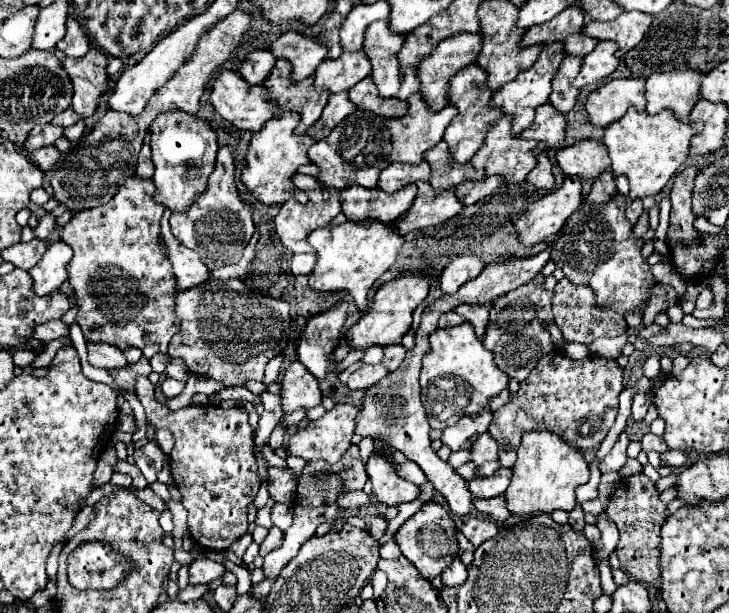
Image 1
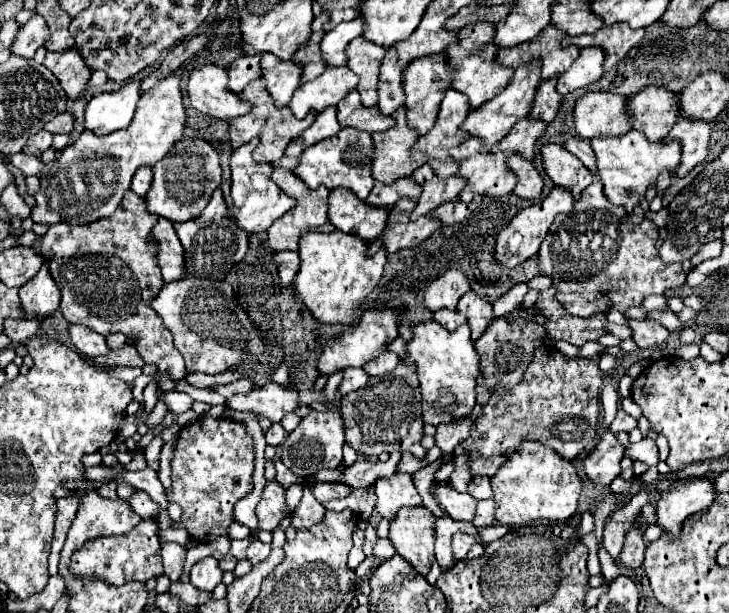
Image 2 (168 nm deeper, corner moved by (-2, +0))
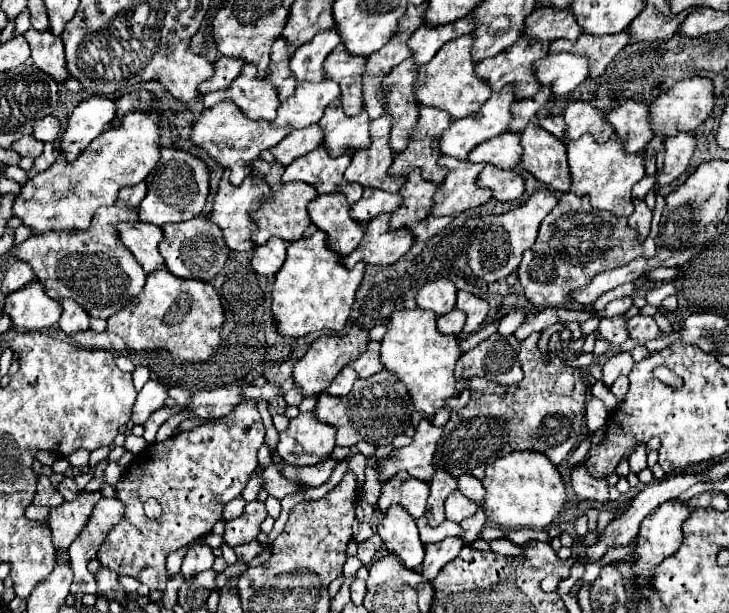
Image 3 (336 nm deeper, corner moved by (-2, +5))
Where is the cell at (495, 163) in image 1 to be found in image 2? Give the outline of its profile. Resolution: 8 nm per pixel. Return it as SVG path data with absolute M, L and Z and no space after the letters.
M472 137L448 151L448 155L460 165L458 177L466 181L458 195L464 203L470 203L476 195L508 195L516 185L516 177L506 169L506 153L482 153L480 147L482 143Z

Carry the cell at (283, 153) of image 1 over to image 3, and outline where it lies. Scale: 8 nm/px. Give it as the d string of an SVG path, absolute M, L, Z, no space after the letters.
M246 176L240 186L234 186L230 182L220 182L210 220L224 230L224 242L228 244L230 250L248 252L250 248L254 248L252 232L256 230L256 224L252 224L252 208L256 208L260 200L268 200L268 196L272 196L272 188L268 188L264 180L252 180L252 176Z

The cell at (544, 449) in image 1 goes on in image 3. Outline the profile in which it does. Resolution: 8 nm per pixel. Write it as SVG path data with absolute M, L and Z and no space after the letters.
M516 450L516 452L510 452L508 456L496 458L492 464L486 466L486 476L482 484L488 490L482 502L488 520L508 530L546 528L564 512L568 502L566 486L558 468L542 452Z

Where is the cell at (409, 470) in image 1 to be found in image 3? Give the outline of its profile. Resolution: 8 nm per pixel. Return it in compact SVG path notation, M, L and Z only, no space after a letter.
M324 460L322 464L314 464L314 466L304 466L304 468L294 468L294 466L288 466L286 464L286 468L284 468L284 476L288 476L288 478L292 478L292 480L300 480L302 484L306 484L306 486L322 486L328 478L330 478L330 474L332 474L332 470L336 468L340 464L340 460Z

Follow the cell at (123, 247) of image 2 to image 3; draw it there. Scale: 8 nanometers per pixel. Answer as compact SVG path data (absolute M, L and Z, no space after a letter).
M116 202L108 208L100 208L88 230L70 230L70 232L44 232L34 234L26 242L12 248L12 256L28 262L36 278L44 284L44 290L54 300L72 298L76 300L90 318L108 318L114 312L120 312L124 304L132 304L140 290L144 290L146 272L136 264L136 258L124 244L120 244L118 224L134 222L136 208L124 208Z

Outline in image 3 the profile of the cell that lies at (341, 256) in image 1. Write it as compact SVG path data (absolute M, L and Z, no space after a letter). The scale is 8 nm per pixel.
M320 230L310 238L292 242L272 290L272 314L278 324L278 332L294 338L316 330L340 332L346 326L356 298L356 288L360 286L364 272L366 264L356 264L352 270L344 268L340 254L328 248L328 238Z

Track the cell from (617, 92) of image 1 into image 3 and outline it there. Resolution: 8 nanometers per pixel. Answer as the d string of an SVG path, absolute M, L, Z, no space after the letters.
M570 100L564 110L564 122L568 124L566 136L570 136L570 140L578 140L584 132L590 132L598 142L606 142L614 136L614 128L604 122L604 116L604 112L592 108L592 104L584 100Z

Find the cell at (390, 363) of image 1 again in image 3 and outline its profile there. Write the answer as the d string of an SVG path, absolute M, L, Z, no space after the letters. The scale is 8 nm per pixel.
M368 350L368 352L364 352L356 362L352 362L350 366L358 372L360 378L368 378L368 376L384 370L384 366L380 364L380 356L378 356L378 354L380 354L380 352L370 352L370 350Z

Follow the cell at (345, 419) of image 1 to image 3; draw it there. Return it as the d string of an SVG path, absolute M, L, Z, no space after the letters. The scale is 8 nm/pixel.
M302 412L290 420L286 432L280 432L276 452L284 462L292 466L314 466L324 462L332 454L334 446L336 446L336 428L332 428L332 424L324 424L316 420L314 412Z

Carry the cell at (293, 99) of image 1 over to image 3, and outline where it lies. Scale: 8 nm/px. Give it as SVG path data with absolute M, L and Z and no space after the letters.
M226 100L202 112L192 130L192 142L204 146L218 160L220 166L230 168L230 182L240 184L252 172L252 160L256 160L262 150L274 148L292 130L294 128L272 128L270 120L248 120L248 116L244 116L244 112L236 108L236 104Z

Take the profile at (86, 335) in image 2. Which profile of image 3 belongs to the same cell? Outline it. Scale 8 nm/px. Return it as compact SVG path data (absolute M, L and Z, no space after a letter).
M60 300L60 304L62 304L62 316L60 316L58 324L64 334L74 336L74 334L86 332L90 328L90 318L80 304L76 304L74 300Z

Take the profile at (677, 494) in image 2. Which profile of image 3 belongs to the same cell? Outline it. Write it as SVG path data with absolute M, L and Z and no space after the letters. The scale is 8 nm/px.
M668 500L644 518L644 522L640 524L636 556L634 556L634 576L636 578L650 578L654 566L658 566L664 558L672 556L672 552L676 552L680 548L680 544L682 544L682 524L688 516L690 516L688 502Z

